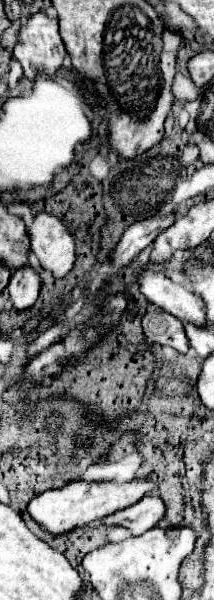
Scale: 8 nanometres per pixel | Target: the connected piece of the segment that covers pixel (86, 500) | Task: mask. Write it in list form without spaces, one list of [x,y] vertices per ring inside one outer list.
[[[140,478],[132,480],[126,484],[116,484],[116,482],[74,482],[58,490],[46,490],[38,496],[34,496],[26,508],[30,518],[48,534],[60,536],[68,534],[80,526],[86,526],[94,520],[102,520],[110,516],[110,512],[122,510],[134,502],[138,502],[144,494],[152,492],[156,484],[150,478]]]

